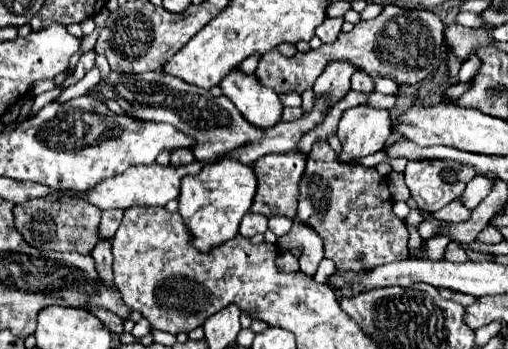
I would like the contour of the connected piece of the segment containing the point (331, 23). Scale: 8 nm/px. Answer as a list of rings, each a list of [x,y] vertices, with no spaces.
[[[328,18],[324,20],[318,28],[316,28],[316,36],[322,40],[322,42],[334,42],[340,34],[340,26],[342,26],[344,18]]]

